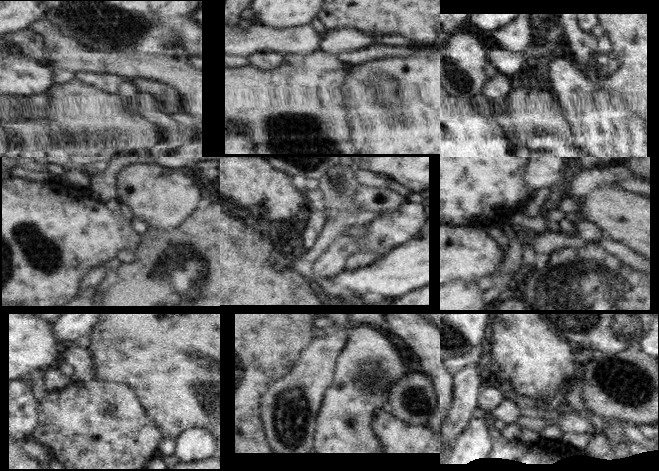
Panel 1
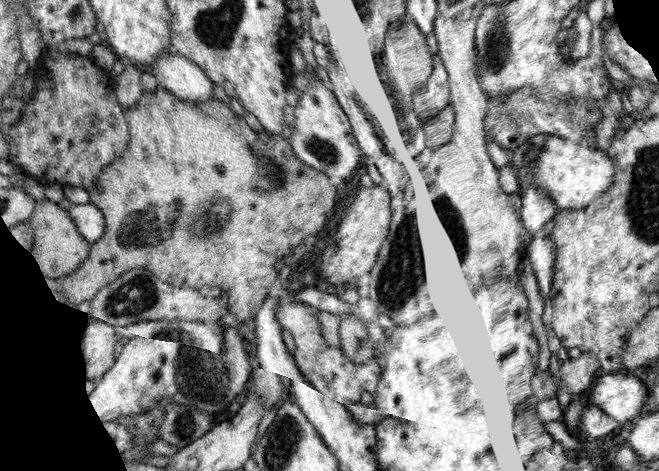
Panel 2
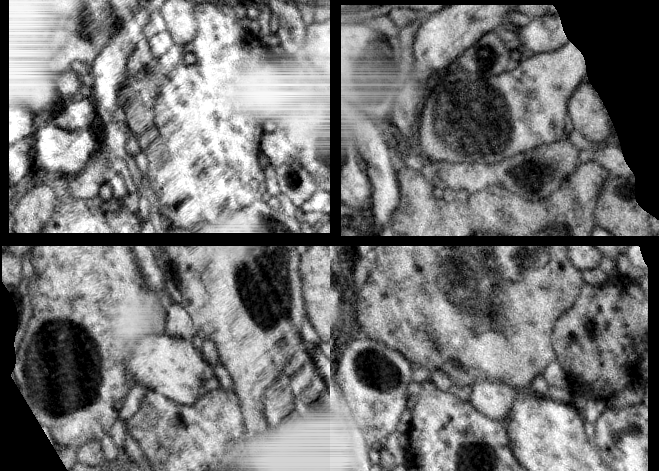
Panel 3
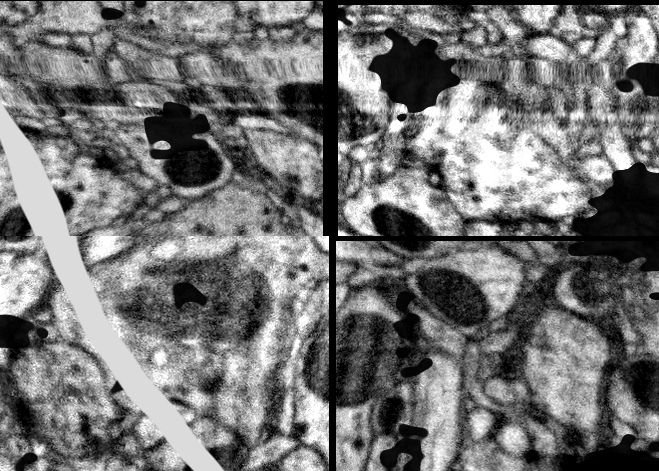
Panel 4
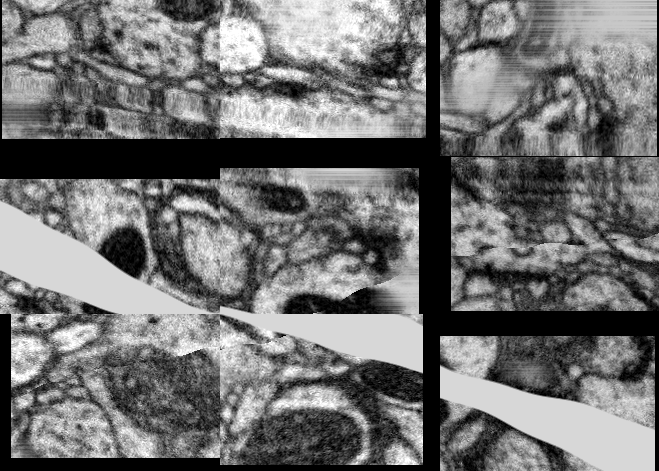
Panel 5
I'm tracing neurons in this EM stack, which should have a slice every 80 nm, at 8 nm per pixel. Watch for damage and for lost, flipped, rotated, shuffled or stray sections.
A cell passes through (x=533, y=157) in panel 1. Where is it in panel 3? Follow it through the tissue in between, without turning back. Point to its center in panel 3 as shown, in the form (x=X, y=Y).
(x=178, y=12)

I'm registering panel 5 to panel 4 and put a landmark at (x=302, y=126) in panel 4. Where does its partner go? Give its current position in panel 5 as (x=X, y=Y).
(x=222, y=198)

